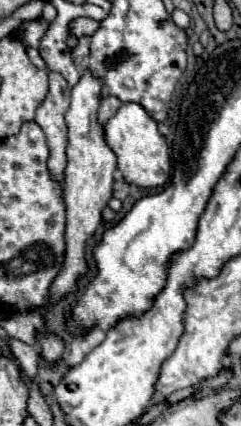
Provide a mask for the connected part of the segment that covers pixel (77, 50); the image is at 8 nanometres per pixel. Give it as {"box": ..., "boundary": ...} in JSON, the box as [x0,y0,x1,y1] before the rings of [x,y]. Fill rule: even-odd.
{"box":[72,35,90,65],"boundary":[[[82,35],[80,41],[78,41],[78,45],[72,51],[72,59],[74,59],[76,65],[80,65],[88,55],[90,55],[90,37],[88,35]]]}

